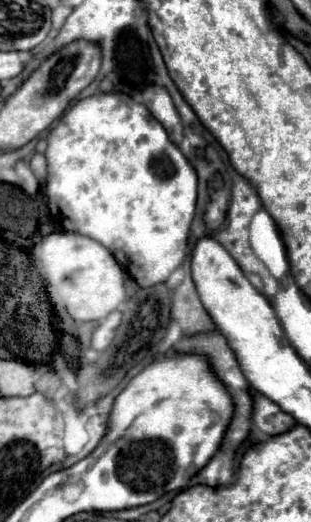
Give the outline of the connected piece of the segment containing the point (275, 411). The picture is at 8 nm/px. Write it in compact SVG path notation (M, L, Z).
M251 391L253 397L253 423L267 435L279 435L289 431L295 425L295 419L279 409L273 401L263 397L257 391Z

